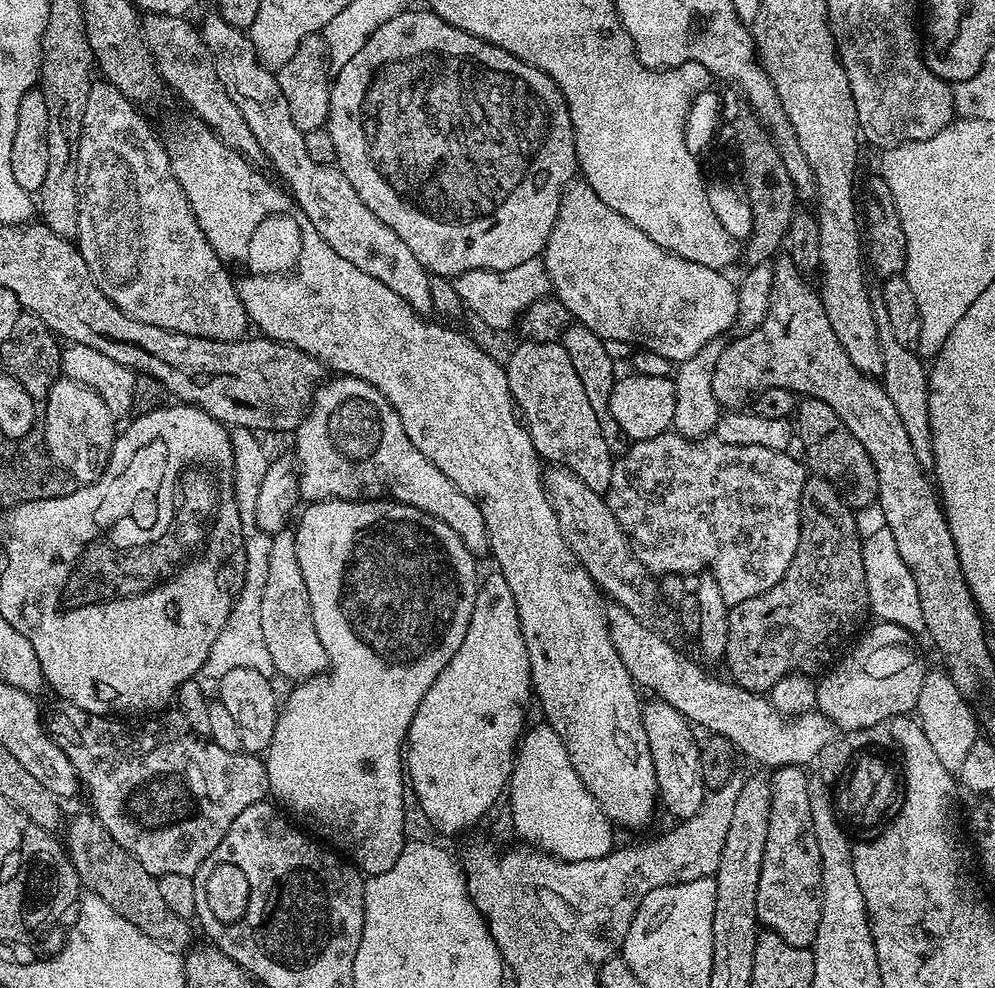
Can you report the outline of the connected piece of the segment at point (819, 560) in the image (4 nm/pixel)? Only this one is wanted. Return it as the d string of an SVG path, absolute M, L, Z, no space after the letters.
M815 474L809 475L806 486L802 486L802 498L800 499L798 550L794 550L794 558L790 558L790 566L786 570L786 574L782 574L782 578L774 586L770 586L770 590L766 590L754 598L746 598L746 602L733 604L728 610L728 637L726 638L726 650L724 651L723 659L725 661L728 660L728 668L732 671L731 679L739 684L740 687L745 688L748 692L764 694L775 686L783 676L803 674L815 677L817 674L823 673L833 663L834 657L837 655L836 647L847 636L853 635L852 637L855 637L857 635L856 627L864 619L869 619L870 609L868 606L868 591L866 590L866 566L862 562L862 531L860 532L859 526L856 525L856 516L857 513L840 497L836 487L830 482L826 482L826 478Z

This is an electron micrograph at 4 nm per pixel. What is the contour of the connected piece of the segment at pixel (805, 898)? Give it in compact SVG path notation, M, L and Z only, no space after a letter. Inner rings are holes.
M792 765L771 773L770 818L766 826L766 850L762 854L762 874L758 878L758 918L769 932L777 932L795 948L811 949L816 942L818 922L822 918L822 862L818 854L818 838L814 838L814 822L810 818L810 776L803 767Z

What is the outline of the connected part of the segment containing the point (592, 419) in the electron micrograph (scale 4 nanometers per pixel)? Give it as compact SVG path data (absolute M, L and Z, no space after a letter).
M525 339L523 343L515 345L512 356L506 363L506 371L512 403L516 406L524 428L530 434L530 442L534 442L534 450L539 454L541 461L567 468L590 490L607 493L614 454L602 438L602 426L598 426L598 418L586 398L586 390L582 390L582 382L570 362L570 354L566 354L564 345L560 342Z

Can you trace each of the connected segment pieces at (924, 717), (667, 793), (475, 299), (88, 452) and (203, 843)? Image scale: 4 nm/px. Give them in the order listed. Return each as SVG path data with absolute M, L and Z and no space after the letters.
M929 671L925 675L922 682L922 694L918 694L915 715L919 719L927 740L930 741L930 746L938 753L942 766L946 766L946 770L956 774L959 773L962 762L970 751L970 746L974 746L978 738L976 716L968 705L969 697L960 692L958 686L954 686L947 671L939 671Z
M649 699L643 705L640 717L646 730L646 742L650 746L650 758L654 762L656 775L656 790L659 803L676 816L677 821L688 820L702 806L706 789L702 782L702 758L700 757L700 744L692 731L693 725L674 706L665 700Z
M541 257L522 262L513 269L500 271L466 271L458 276L453 284L458 290L458 296L461 305L473 317L492 326L494 329L507 331L517 323L525 309L530 307L536 300L543 299L551 289L548 280L548 271L545 270L545 264Z
M57 378L52 383L52 389L48 391L42 404L42 431L44 442L48 445L48 453L81 485L93 484L98 477L104 475L112 453L112 443L118 435L116 424L117 421L110 414L110 410L106 410L106 402L102 402L102 398L98 398L94 390L67 378Z
M57 699L55 703L50 705L49 708L47 705L46 711L43 713L48 735L59 743L60 749L66 754L66 758L70 758L79 783L83 787L84 784L88 787L88 796L92 799L93 809L91 808L91 811L96 819L102 822L102 826L106 826L106 830L110 830L110 838L114 838L114 842L118 842L118 846L122 846L122 850L134 854L134 858L138 858L138 862L142 862L142 866L146 866L146 870L151 876L157 878L162 874L195 876L198 866L202 866L202 862L206 862L206 858L214 850L214 846L218 846L218 842L222 842L222 838L226 834L226 830L230 830L234 818L238 818L238 814L242 814L242 810L246 810L246 806L261 803L269 795L268 771L264 765L264 760L259 755L245 754L243 751L222 750L222 746L212 743L211 739L201 738L195 736L193 732L189 732L188 725L184 723L183 718L178 714L173 715L173 720L148 718L145 719L148 720L145 724L136 724L131 728L128 725L131 723L125 722L123 719L109 718L87 712L78 706L74 706L68 700Z

